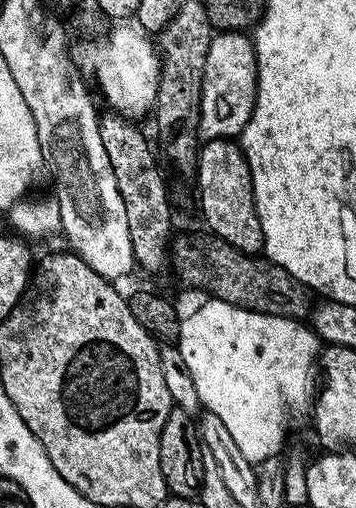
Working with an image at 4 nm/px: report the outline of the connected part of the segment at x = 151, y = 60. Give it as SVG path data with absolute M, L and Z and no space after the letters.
M118 25L107 39L100 39L96 43L84 44L82 52L76 55L76 63L83 72L94 75L98 87L106 98L105 106L120 115L135 121L141 120L141 115L149 116L152 108L158 102L158 78L160 77L160 60L155 40L147 32L134 25Z

